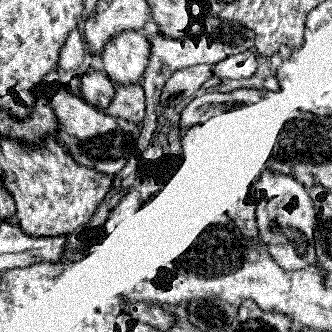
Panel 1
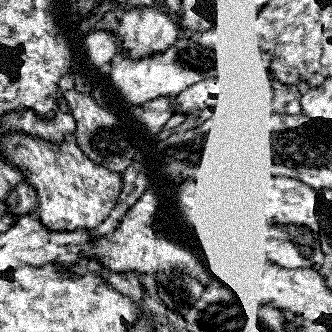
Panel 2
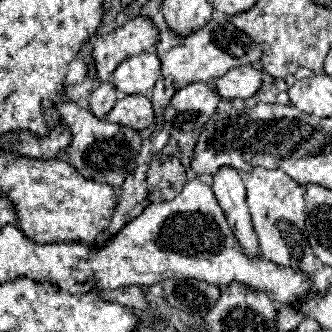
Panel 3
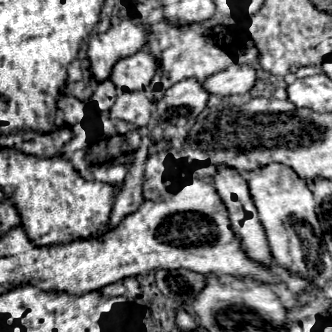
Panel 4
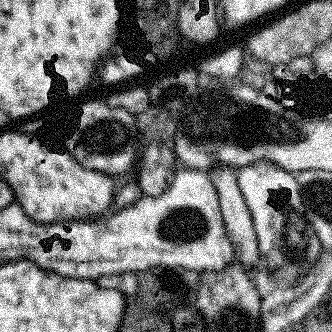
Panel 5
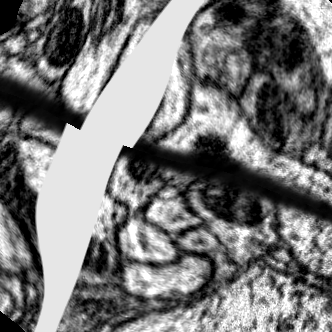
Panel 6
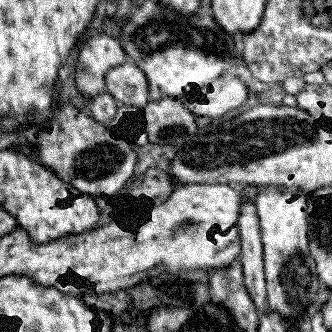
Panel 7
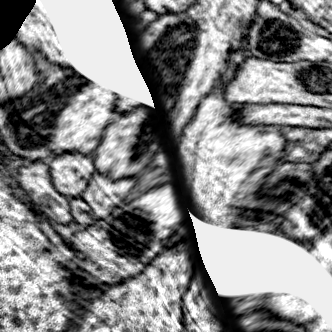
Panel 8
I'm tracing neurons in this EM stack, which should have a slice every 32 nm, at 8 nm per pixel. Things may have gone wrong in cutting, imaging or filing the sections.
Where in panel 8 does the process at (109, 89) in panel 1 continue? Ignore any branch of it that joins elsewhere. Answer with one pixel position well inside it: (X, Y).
(81, 211)

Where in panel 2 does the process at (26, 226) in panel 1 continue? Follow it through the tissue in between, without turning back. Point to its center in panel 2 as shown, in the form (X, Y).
(72, 192)

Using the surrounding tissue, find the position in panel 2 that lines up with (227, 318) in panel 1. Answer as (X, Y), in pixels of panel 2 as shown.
(193, 298)

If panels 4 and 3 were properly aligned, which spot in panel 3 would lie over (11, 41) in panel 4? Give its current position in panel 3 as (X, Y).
(8, 46)

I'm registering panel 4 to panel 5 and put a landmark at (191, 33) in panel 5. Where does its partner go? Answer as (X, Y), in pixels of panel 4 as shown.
(179, 7)

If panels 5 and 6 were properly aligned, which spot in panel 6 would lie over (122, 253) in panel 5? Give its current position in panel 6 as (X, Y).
(293, 177)

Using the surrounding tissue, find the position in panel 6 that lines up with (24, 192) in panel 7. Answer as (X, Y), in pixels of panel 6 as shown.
(321, 237)

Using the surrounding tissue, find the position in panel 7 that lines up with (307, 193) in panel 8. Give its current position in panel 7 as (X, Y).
(183, 308)

